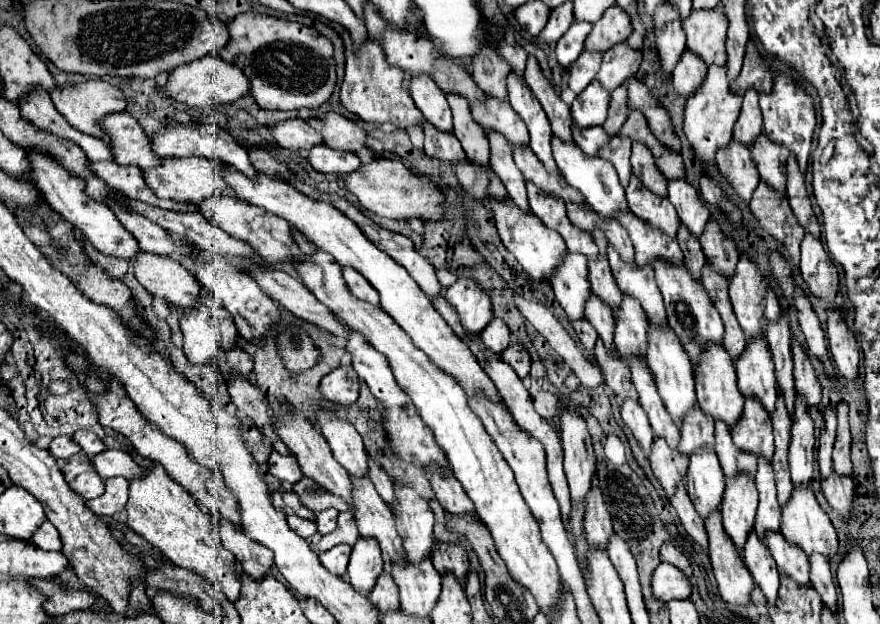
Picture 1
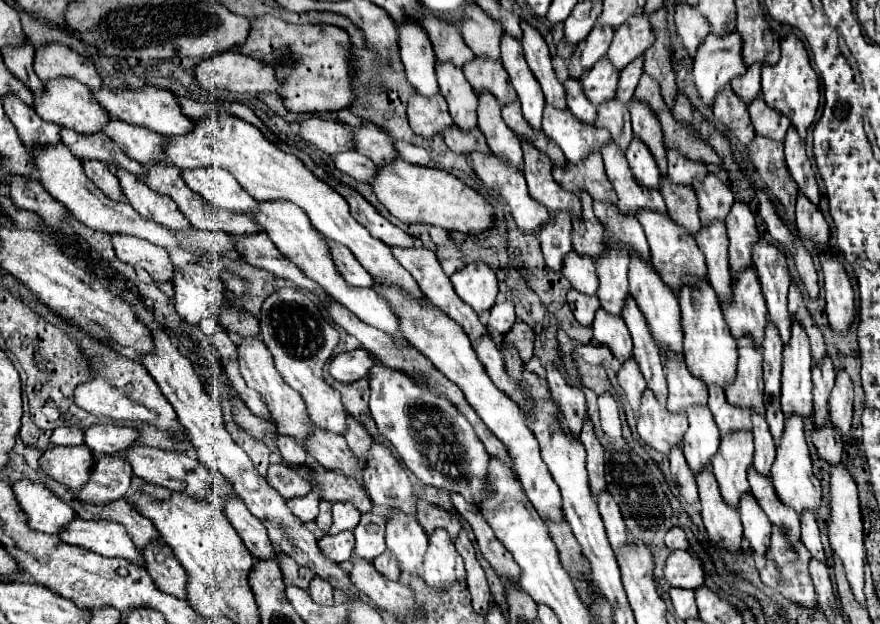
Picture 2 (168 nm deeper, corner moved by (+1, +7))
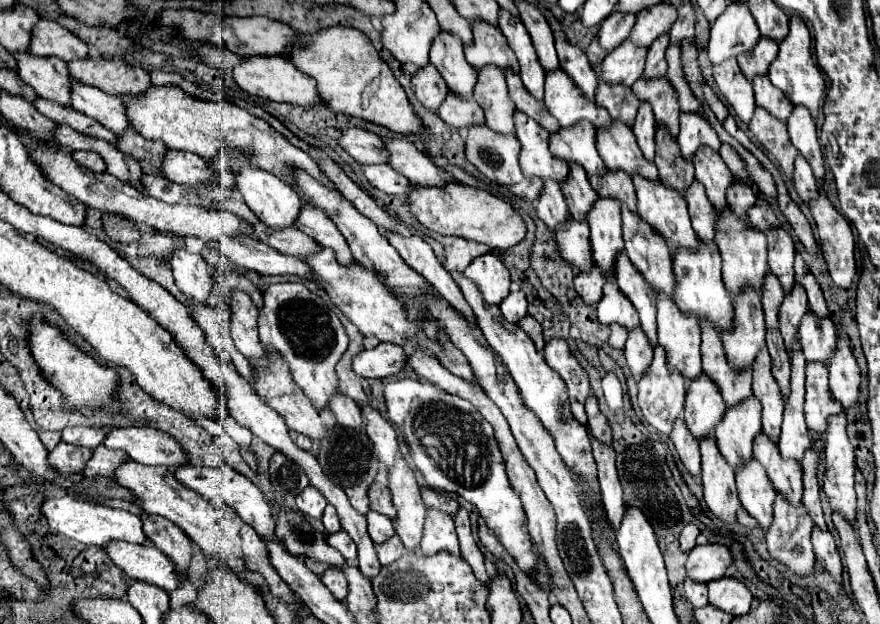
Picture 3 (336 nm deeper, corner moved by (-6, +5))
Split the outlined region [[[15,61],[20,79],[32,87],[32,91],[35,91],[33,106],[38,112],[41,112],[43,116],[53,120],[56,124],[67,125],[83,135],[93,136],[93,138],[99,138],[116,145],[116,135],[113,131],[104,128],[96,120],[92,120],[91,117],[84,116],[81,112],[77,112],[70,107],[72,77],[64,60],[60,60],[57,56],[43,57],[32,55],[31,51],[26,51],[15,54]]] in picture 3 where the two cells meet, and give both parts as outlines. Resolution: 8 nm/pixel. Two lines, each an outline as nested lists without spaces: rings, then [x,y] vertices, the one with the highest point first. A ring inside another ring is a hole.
[[[31,51],[15,54],[21,80],[32,87],[36,96],[52,100],[64,107],[71,106],[71,80],[66,62],[57,56],[32,55]]]
[[[36,95],[33,106],[43,116],[53,120],[56,124],[67,125],[83,135],[93,136],[93,138],[99,138],[114,145],[117,143],[116,135],[113,131],[104,128],[96,120],[92,120],[89,116],[84,116],[84,114],[73,110],[71,107],[58,105],[52,100],[40,98],[40,96]]]

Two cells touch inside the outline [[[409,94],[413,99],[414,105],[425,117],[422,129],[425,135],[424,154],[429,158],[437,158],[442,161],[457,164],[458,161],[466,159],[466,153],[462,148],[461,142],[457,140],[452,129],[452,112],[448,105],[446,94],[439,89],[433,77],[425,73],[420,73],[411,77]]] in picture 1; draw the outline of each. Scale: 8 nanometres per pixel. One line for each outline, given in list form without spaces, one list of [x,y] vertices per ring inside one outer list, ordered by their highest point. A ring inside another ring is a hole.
[[[420,73],[412,76],[410,81],[409,94],[425,120],[437,126],[437,129],[453,132],[452,112],[446,94],[439,89],[433,77]]]
[[[432,123],[422,125],[425,135],[424,154],[429,158],[437,158],[442,161],[457,164],[458,161],[466,159],[466,153],[456,135],[449,130],[437,129]]]

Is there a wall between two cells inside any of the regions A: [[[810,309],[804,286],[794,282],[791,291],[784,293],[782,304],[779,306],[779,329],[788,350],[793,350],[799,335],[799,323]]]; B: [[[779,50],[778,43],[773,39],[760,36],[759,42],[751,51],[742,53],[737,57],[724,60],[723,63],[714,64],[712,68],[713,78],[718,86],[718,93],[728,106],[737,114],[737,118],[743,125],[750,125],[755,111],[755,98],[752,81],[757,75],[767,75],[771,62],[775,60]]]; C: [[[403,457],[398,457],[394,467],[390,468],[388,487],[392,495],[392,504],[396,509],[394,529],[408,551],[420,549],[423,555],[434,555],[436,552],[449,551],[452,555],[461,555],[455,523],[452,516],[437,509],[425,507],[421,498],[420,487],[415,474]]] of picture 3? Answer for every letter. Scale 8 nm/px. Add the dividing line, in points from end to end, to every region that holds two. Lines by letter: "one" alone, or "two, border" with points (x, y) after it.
A: one
B: two, border (736, 57), (742, 73), (751, 81)
C: two, border (426, 507), (422, 528), (418, 548)

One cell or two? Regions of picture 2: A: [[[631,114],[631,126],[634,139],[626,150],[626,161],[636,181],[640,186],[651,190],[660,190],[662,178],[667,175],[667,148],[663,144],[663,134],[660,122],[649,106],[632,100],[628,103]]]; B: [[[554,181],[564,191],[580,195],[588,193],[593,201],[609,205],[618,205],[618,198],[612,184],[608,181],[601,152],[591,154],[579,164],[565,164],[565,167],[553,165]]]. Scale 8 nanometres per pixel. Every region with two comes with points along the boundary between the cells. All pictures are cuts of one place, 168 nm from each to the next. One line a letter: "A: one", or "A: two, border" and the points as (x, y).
A: two, border (635, 137), (647, 147), (649, 153), (654, 158), (659, 172), (663, 176)
B: one

